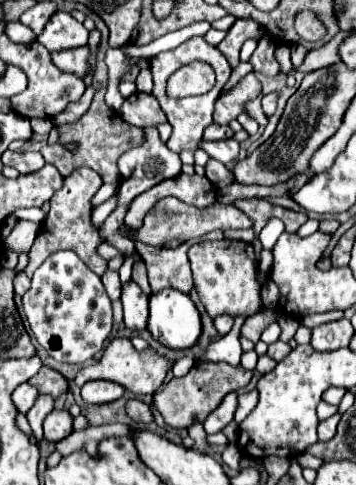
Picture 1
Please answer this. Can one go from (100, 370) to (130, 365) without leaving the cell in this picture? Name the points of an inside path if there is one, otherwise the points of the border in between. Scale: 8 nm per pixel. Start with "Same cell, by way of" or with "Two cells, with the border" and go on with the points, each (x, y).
Same cell, by way of (131, 367)

